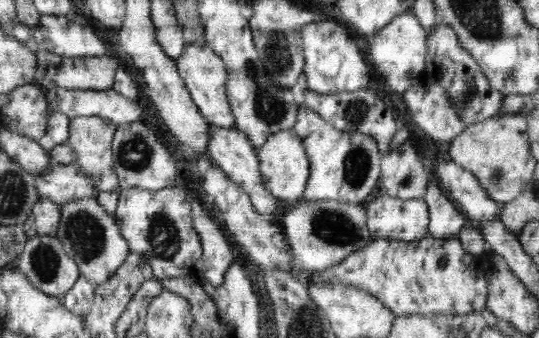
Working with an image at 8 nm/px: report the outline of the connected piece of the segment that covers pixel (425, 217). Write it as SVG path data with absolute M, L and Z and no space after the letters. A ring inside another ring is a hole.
M380 194L367 208L367 228L373 239L418 241L429 236L429 208L422 198L396 198Z

